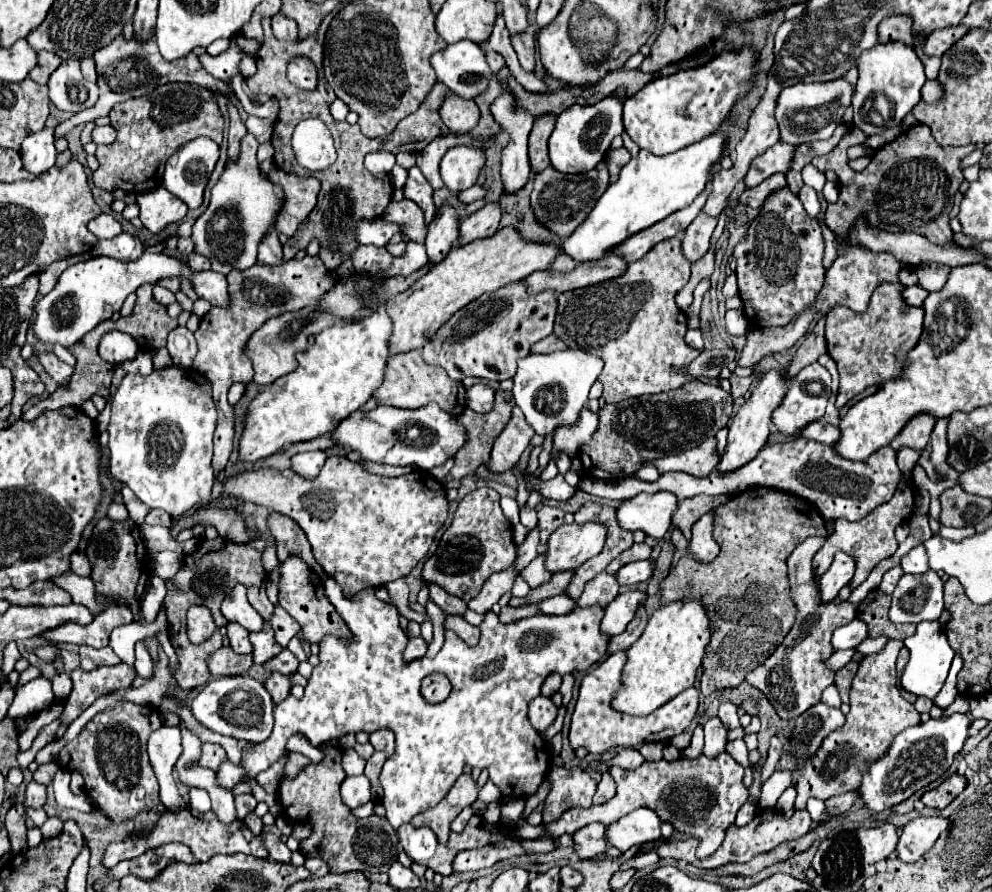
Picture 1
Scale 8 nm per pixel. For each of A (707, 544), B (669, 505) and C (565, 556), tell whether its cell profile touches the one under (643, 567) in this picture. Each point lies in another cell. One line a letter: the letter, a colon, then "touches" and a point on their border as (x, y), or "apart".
A: apart
B: apart
C: apart

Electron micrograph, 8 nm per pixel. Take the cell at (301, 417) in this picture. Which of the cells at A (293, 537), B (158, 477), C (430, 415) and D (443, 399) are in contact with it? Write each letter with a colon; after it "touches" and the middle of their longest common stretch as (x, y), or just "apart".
A: apart
B: apart
C: touches (343, 420)
D: touches (384, 376)

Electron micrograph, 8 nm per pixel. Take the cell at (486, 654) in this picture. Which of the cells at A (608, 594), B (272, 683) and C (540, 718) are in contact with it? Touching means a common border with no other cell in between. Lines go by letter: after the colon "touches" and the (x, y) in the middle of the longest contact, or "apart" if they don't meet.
A: touches (591, 605)
B: touches (282, 700)
C: touches (528, 716)

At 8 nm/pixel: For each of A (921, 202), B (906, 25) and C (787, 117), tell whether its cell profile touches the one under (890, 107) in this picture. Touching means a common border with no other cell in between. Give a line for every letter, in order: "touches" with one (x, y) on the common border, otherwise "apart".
A: touches (861, 130)
B: touches (895, 41)
C: touches (853, 95)

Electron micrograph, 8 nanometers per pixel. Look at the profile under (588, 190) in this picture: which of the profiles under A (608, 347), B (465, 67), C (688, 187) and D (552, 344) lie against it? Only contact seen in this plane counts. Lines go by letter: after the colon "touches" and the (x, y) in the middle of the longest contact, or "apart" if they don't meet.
A: apart
B: apart
C: touches (589, 212)
D: apart

